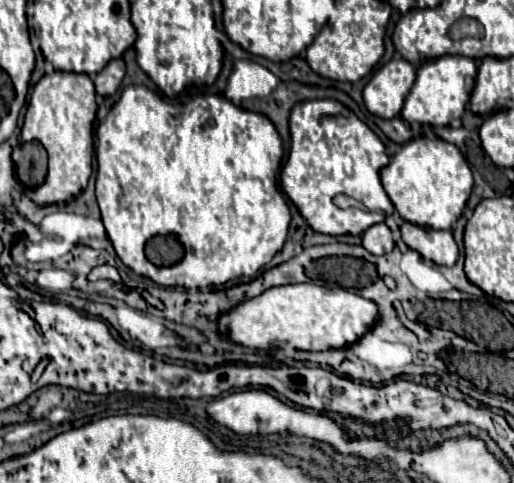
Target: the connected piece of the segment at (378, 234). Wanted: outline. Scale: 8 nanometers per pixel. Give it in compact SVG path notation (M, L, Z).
M384 222L370 226L370 228L364 230L364 234L362 234L362 246L364 246L370 254L376 254L376 256L386 254L386 252L392 252L394 240L392 240L390 228L388 228Z

